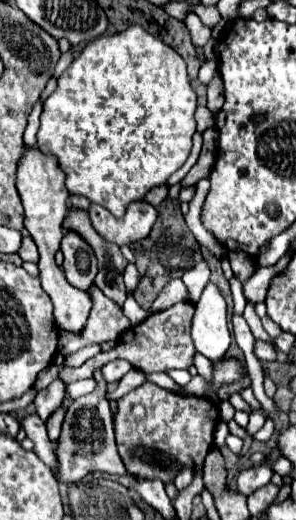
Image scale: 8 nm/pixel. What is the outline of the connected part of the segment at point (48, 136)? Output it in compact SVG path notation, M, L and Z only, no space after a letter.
M130 26L124 32L118 32L112 36L100 36L94 42L86 44L86 48L74 58L70 68L58 78L58 88L44 100L44 110L40 116L40 130L38 130L38 146L42 152L56 154L58 164L66 172L66 188L70 194L82 194L90 202L100 204L106 210L110 210L116 218L122 218L130 202L142 200L144 194L148 194L148 190L152 190L154 186L166 184L166 180L186 162L192 148L192 134L196 132L194 110L196 110L196 92L190 86L184 58L172 46L164 44L160 38L154 38L150 32L146 32L142 26Z

